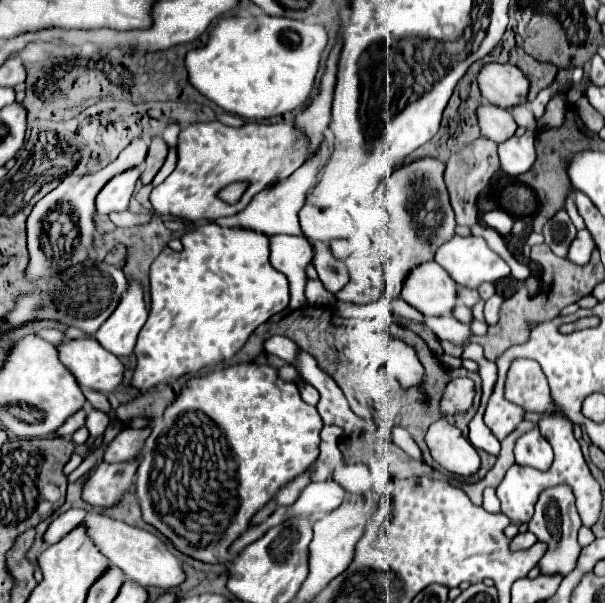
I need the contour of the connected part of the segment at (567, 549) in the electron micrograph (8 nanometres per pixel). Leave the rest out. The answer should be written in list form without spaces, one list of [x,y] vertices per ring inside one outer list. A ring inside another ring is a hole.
[[[547,488],[547,492],[539,496],[539,502],[535,504],[535,514],[527,526],[541,542],[547,542],[549,546],[549,552],[539,562],[541,574],[571,572],[575,568],[575,560],[581,550],[581,546],[577,544],[577,530],[581,528],[581,520],[575,508],[575,498],[571,488]]]

